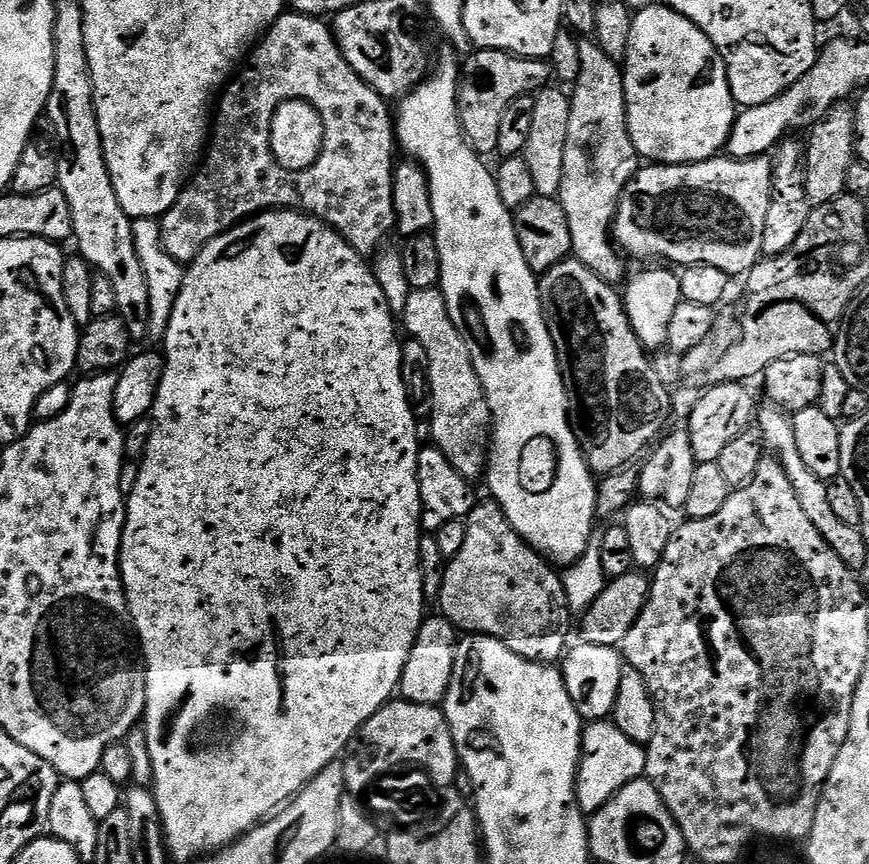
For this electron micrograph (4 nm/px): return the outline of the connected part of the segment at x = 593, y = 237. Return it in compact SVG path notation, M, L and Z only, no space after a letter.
M584 38L580 42L576 48L580 73L576 76L576 89L570 92L570 118L566 126L558 199L570 226L571 255L597 276L612 282L620 272L622 259L610 235L616 203L638 171L638 157L628 133L621 65L617 61L615 64L595 44L595 39Z

